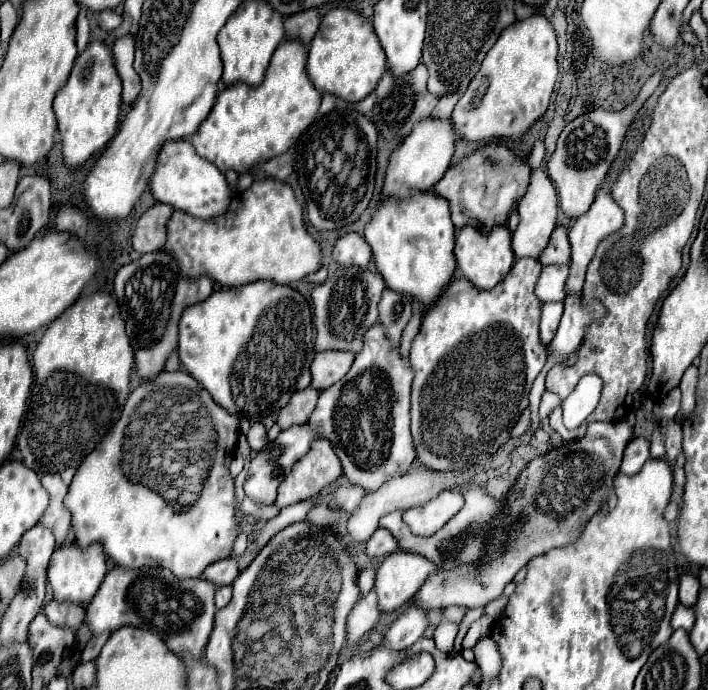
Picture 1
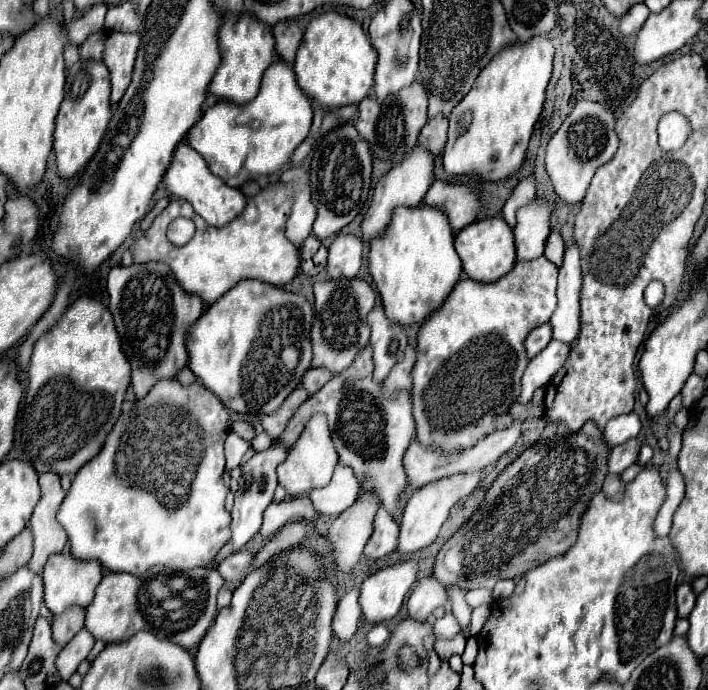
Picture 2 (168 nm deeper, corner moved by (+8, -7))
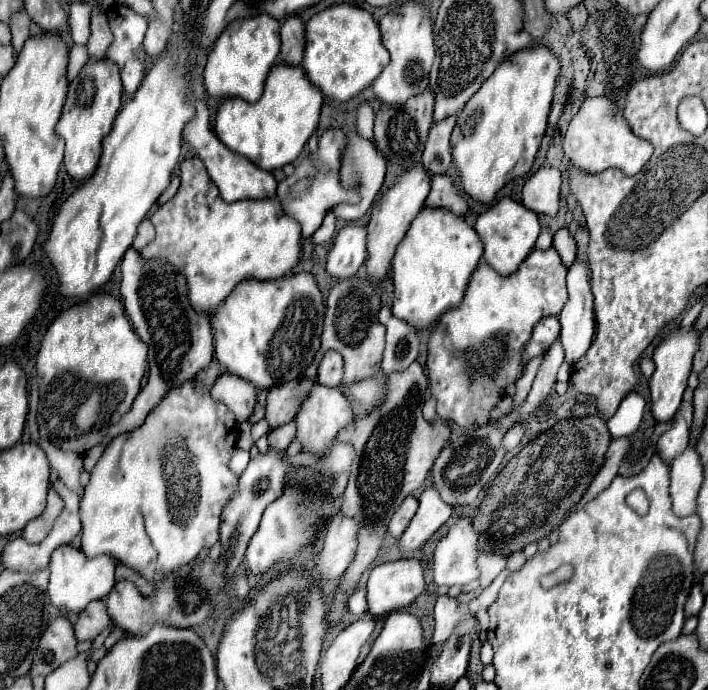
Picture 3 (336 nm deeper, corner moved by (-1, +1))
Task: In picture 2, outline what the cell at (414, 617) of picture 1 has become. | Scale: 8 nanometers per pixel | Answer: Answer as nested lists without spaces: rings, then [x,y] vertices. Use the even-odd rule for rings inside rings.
[[[429,574],[421,582],[417,582],[417,586],[413,588],[413,592],[409,596],[409,604],[407,604],[409,618],[413,618],[417,622],[427,622],[429,614],[435,608],[445,606],[447,602],[449,602],[447,586],[441,584],[433,574]]]

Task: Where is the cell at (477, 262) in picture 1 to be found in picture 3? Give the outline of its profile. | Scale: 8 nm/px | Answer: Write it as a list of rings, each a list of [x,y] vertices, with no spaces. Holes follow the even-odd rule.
[[[502,198],[490,210],[486,210],[484,214],[480,214],[476,218],[474,230],[478,232],[480,240],[484,242],[486,264],[492,266],[498,274],[510,276],[534,248],[534,242],[540,232],[540,222],[538,222],[538,216],[534,212],[528,212],[522,204],[518,204],[510,198]]]

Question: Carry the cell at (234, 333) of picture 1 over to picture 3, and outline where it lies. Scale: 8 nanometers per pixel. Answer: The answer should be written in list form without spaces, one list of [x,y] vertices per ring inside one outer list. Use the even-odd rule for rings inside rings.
[[[290,274],[278,280],[242,280],[238,288],[226,298],[226,302],[212,314],[212,336],[214,336],[214,358],[224,366],[226,372],[254,384],[258,390],[278,388],[304,374],[312,364],[322,334],[324,300],[312,274]]]

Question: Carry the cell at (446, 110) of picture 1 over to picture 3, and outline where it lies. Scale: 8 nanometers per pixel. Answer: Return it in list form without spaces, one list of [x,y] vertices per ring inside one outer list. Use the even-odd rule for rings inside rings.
[[[450,116],[450,120],[434,122],[428,134],[428,140],[424,144],[422,164],[424,168],[434,174],[444,174],[452,162],[450,156],[450,134],[456,126],[456,116]]]

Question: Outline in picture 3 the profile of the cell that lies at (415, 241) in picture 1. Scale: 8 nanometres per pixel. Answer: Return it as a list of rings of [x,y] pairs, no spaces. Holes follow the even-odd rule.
[[[422,208],[416,216],[416,220],[410,224],[404,240],[396,248],[396,254],[392,258],[392,282],[394,282],[394,304],[392,312],[400,320],[412,324],[414,328],[426,328],[428,324],[436,322],[446,310],[460,304],[464,290],[468,286],[468,280],[478,266],[478,260],[482,258],[482,240],[474,232],[472,226],[466,224],[462,216],[454,216],[454,212],[446,208]]]

